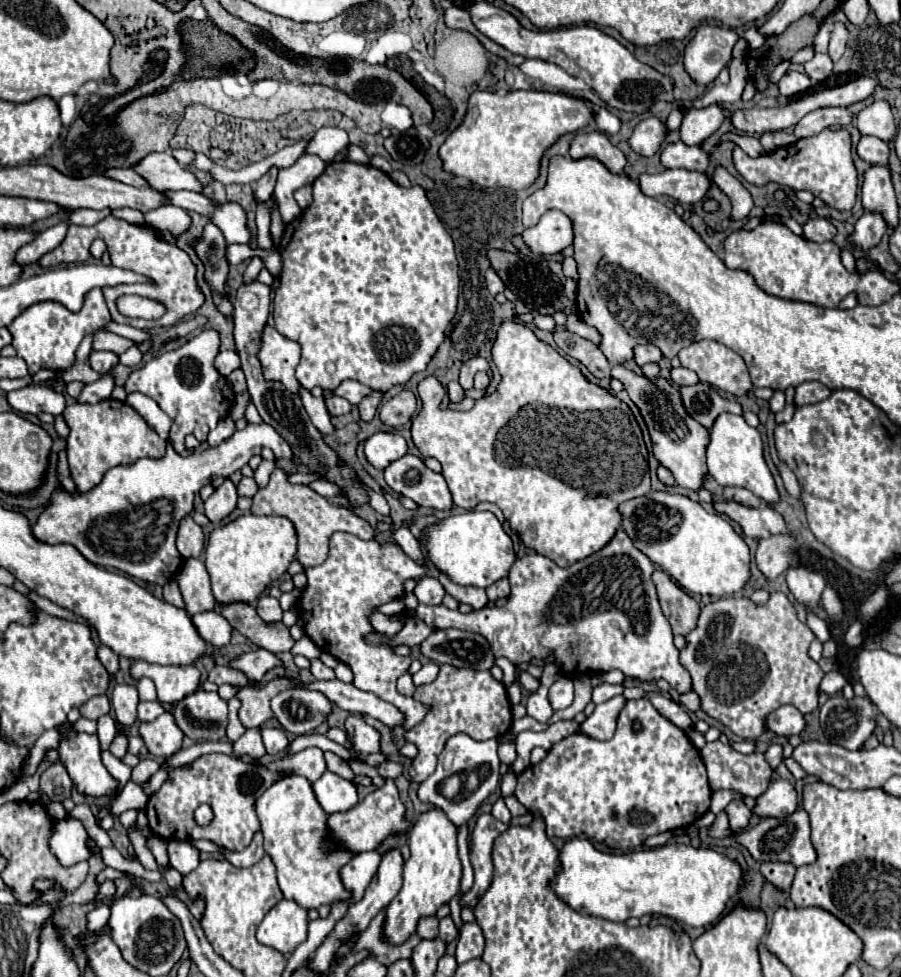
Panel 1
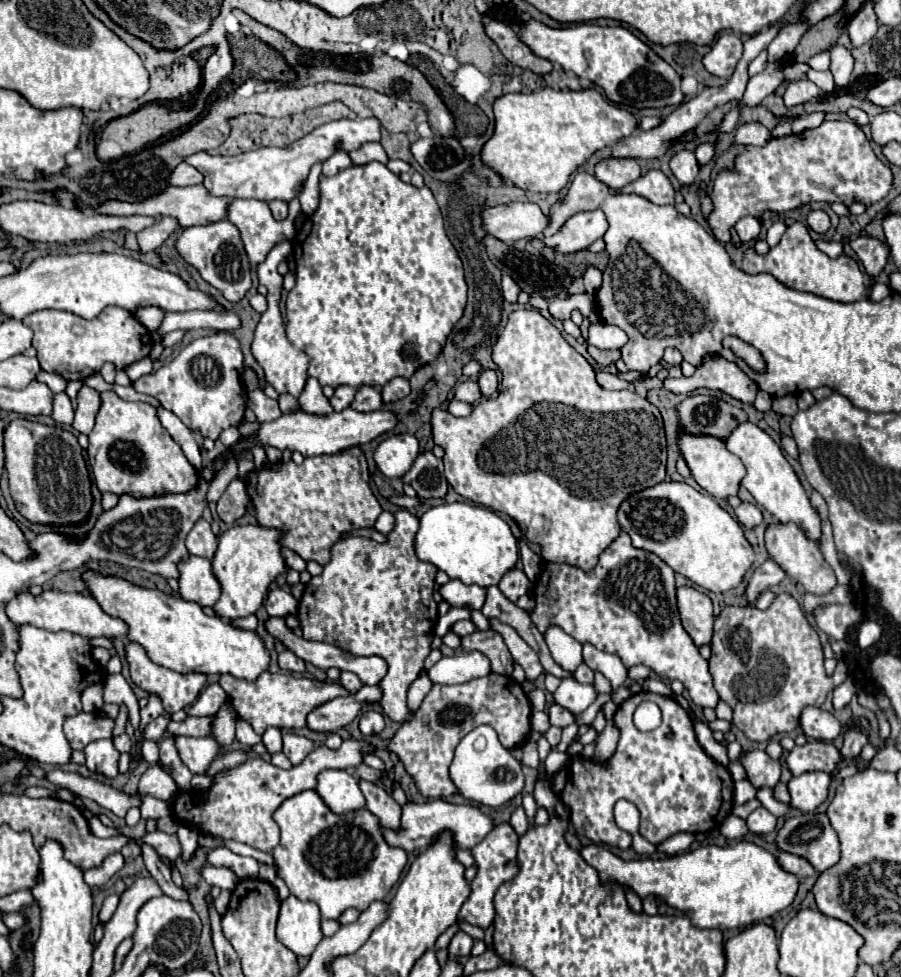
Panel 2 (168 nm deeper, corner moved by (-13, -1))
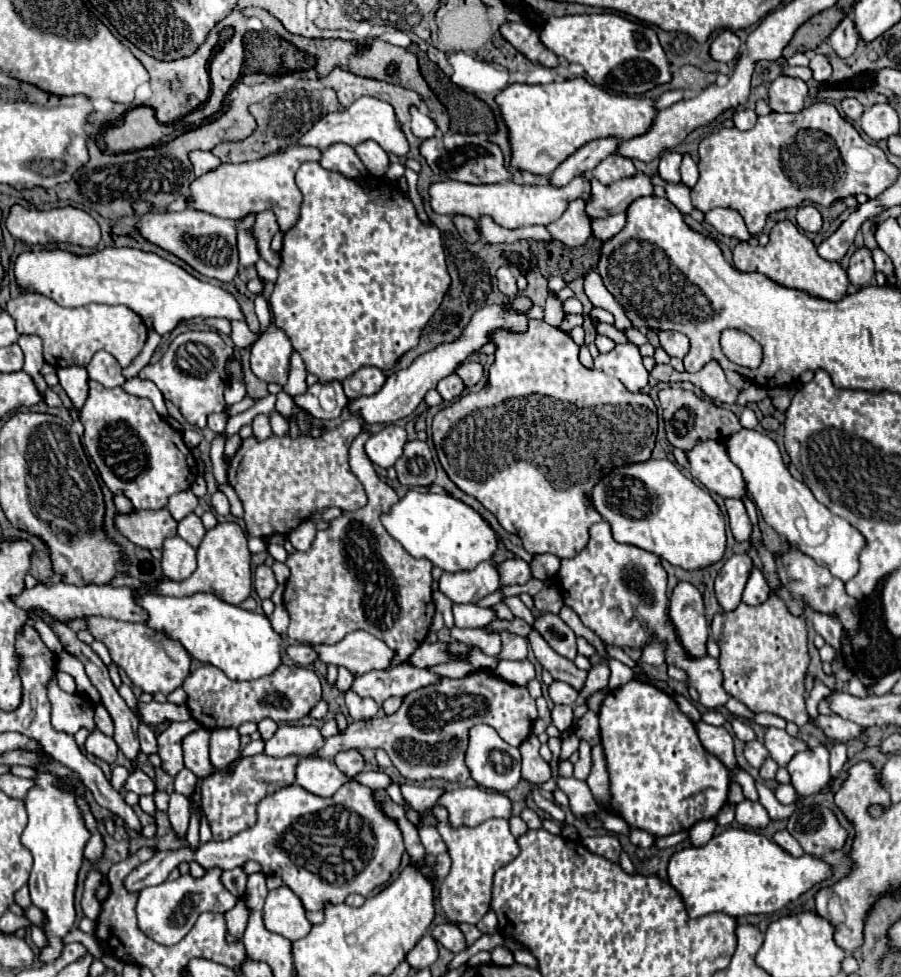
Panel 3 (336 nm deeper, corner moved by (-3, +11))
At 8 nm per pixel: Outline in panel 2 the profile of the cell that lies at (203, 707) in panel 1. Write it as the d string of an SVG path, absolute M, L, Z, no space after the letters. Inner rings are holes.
M188 716L182 722L170 720L168 732L172 732L174 736L212 736L212 722L214 718L194 718L194 716Z

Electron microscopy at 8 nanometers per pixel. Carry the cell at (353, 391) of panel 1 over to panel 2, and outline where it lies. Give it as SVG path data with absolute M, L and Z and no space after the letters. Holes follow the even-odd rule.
M338 386L334 390L334 396L330 398L330 406L334 408L334 412L342 412L344 408L348 408L354 400L354 394L356 394L356 388L352 386Z

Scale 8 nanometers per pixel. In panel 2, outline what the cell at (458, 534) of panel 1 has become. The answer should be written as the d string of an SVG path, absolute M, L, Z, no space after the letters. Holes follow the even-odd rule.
M466 502L440 504L426 510L420 516L420 528L414 536L414 552L418 560L434 564L450 578L486 588L496 586L518 562L518 544L510 526L494 512Z

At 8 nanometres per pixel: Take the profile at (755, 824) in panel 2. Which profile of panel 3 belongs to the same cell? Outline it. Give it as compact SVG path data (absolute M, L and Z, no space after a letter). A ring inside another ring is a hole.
M742 800L740 804L736 804L736 822L742 826L750 826L754 830L762 830L770 822L770 818L760 802Z

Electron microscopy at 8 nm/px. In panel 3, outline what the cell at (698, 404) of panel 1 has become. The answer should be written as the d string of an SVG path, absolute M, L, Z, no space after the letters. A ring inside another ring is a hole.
M666 386L658 392L662 410L664 410L664 424L666 424L666 434L672 446L680 448L680 450L690 450L698 440L718 440L718 442L726 442L730 438L730 434L738 432L740 420L736 418L734 412L730 412L728 408L716 406L714 402L696 396L692 390L684 390L684 388L672 388Z

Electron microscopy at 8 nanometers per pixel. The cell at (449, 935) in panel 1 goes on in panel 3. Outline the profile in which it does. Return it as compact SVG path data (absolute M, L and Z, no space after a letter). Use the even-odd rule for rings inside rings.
M440 924L440 926L434 926L432 928L432 936L436 942L440 942L444 948L448 948L450 952L458 954L466 948L466 940L464 940L464 934L460 932L458 926L454 924Z

